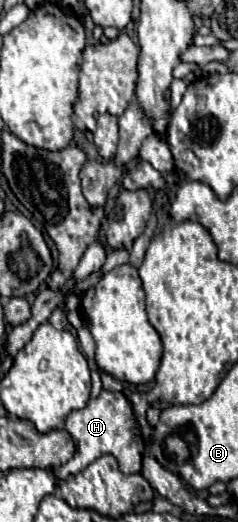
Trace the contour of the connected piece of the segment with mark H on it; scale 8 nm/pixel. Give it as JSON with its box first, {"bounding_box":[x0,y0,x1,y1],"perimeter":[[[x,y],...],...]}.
{"bounding_box":[62,392,146,474],"perimeter":[[[100,392],[100,396],[90,400],[86,408],[74,410],[68,414],[68,418],[64,422],[64,430],[72,436],[74,444],[76,444],[76,456],[62,468],[64,474],[78,474],[104,452],[116,454],[124,474],[138,474],[142,470],[142,456],[146,450],[145,439],[142,438],[140,426],[136,422],[132,404],[126,400],[124,394]]]}

